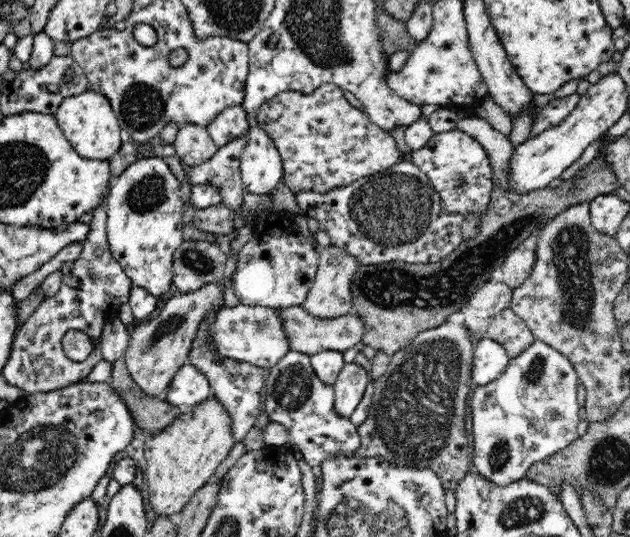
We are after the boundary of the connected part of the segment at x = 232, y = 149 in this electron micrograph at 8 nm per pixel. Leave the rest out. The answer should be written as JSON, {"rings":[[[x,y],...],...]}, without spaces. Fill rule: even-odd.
{"rings":[[[250,130],[218,147],[212,157],[193,167],[189,178],[192,185],[206,182],[214,185],[222,193],[222,203],[230,205],[236,214],[246,193],[241,180],[240,155],[249,135]]]}

